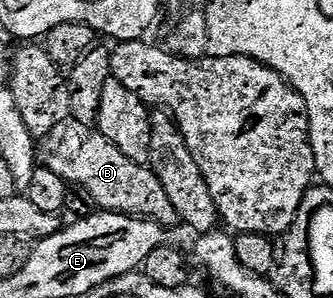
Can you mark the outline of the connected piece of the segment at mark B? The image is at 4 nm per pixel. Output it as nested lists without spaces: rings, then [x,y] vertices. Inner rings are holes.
[[[66,123],[52,129],[48,137],[44,138],[43,145],[45,145],[44,168],[55,171],[55,175],[59,175],[70,186],[89,192],[95,205],[102,210],[127,213],[130,217],[143,217],[147,221],[156,221],[162,227],[178,224],[179,218],[175,207],[171,207],[171,199],[167,199],[167,191],[163,191],[163,183],[159,183],[153,170],[148,165],[140,165],[127,159],[127,155],[123,155],[123,151],[119,151],[119,147],[115,147],[115,143],[111,143],[100,131],[86,132],[75,123]]]

